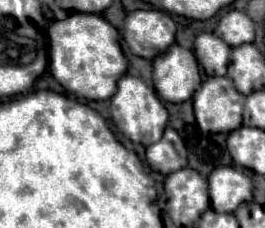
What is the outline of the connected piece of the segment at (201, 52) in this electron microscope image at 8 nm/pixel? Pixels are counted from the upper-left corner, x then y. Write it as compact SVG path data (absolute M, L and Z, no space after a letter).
M200 33L194 39L194 53L206 75L226 75L230 63L230 45L222 43L214 33Z

